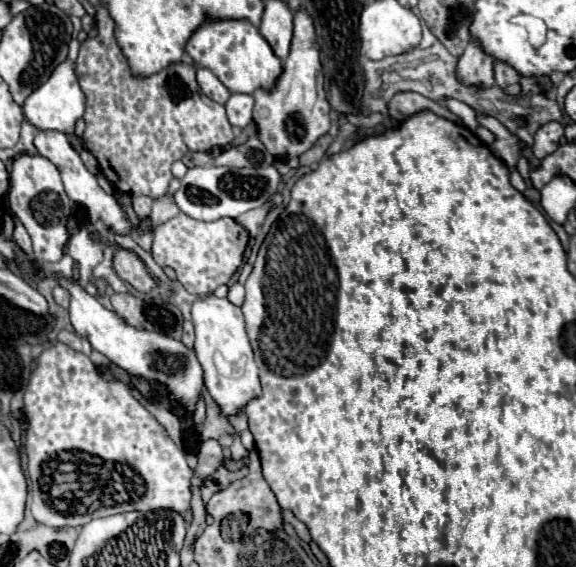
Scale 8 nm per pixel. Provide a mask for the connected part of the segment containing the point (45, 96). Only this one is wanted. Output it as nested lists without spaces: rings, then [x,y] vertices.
[[[73,39],[71,45],[69,45],[69,57],[65,63],[61,63],[53,75],[49,77],[47,83],[43,83],[39,89],[35,89],[23,103],[23,115],[25,119],[41,129],[41,131],[47,131],[47,129],[55,129],[55,131],[61,131],[69,137],[69,141],[75,141],[77,135],[75,135],[75,123],[77,119],[83,117],[85,113],[85,95],[77,83],[77,77],[75,77],[75,57],[77,57],[77,51],[79,51],[79,41]]]

